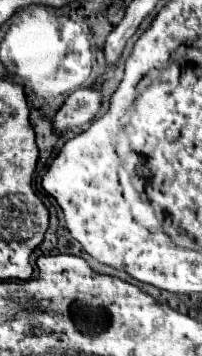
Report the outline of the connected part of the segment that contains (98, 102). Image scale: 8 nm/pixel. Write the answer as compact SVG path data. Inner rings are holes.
M76 90L74 94L68 96L64 106L58 110L54 116L54 130L74 130L80 128L88 122L92 122L102 106L102 90Z

